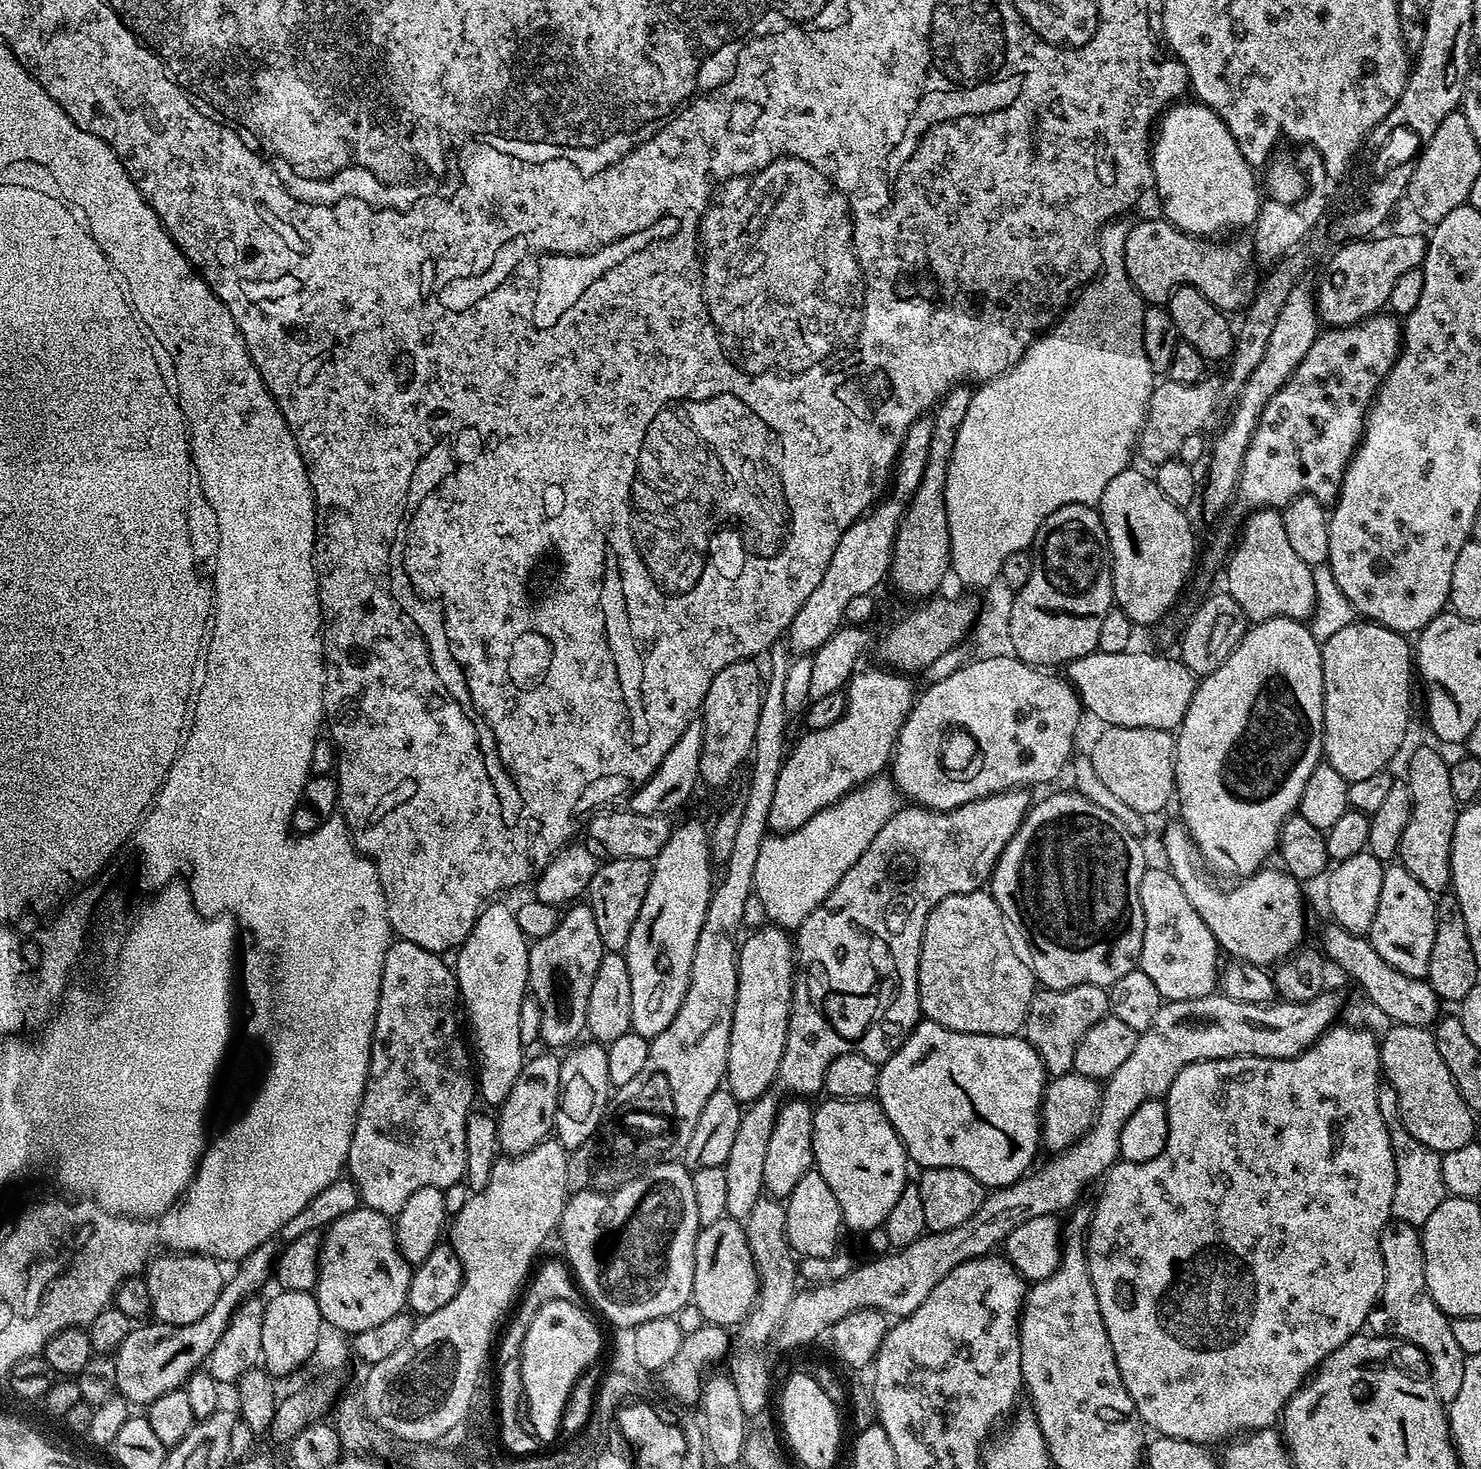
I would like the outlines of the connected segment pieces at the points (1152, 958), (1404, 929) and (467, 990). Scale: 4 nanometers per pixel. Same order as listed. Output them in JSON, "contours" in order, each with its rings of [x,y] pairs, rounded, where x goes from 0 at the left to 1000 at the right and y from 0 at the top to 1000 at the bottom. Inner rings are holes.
{"contours":[[[[773,590],[771,603],[768,603],[768,611],[771,611],[772,635],[768,658],[782,671],[782,677],[787,681],[803,681],[810,678],[818,678],[822,673],[822,660],[825,649],[821,645],[817,630],[809,625],[809,619],[804,617],[795,598],[789,592]]],[[[944,587],[935,590],[933,598],[933,609],[930,611],[930,619],[928,622],[925,635],[928,647],[930,647],[933,653],[939,658],[941,658],[941,660],[947,660],[947,663],[949,663],[952,666],[962,666],[966,658],[966,646],[968,644],[969,630],[970,613],[968,608],[964,607],[963,603],[960,603],[960,600],[957,600],[957,598],[955,598],[955,595],[952,595],[952,592],[949,592]]],[[[332,615],[324,619],[324,624],[319,631],[319,635],[314,637],[313,643],[307,649],[307,661],[308,670],[311,672],[312,686],[316,688],[316,694],[319,696],[320,711],[320,724],[323,728],[323,746],[330,752],[337,753],[342,748],[355,724],[354,708],[351,706],[351,694],[354,692],[354,677],[357,677],[357,671],[357,647],[358,640],[354,638],[354,632],[351,626],[340,615]]]]}

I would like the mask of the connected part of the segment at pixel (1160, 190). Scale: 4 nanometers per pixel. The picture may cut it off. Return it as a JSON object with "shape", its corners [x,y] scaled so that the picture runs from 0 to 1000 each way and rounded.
{"shape":[[[810,69],[799,70],[795,70],[784,78],[778,96],[778,122],[779,123],[779,131],[783,133],[783,139],[786,141],[785,149],[791,151],[795,157],[803,158],[805,161],[811,162],[821,162],[823,161],[823,158],[829,158],[831,155],[845,156],[847,153],[852,141],[852,137],[851,137],[851,133],[852,136],[852,128],[849,125],[849,118],[841,110],[841,108],[839,108],[839,102],[836,102],[836,97],[833,97],[833,91],[831,91],[828,83],[825,83],[825,80],[822,80],[822,78],[820,75],[817,75],[814,71]]]}

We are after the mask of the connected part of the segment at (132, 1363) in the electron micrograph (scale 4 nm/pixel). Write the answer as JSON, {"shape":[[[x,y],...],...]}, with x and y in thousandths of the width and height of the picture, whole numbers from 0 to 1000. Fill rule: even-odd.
{"shape":[[[230,802],[223,805],[220,810],[217,810],[190,837],[188,837],[183,844],[177,845],[177,848],[172,850],[168,855],[165,856],[159,861],[159,867],[155,868],[151,873],[151,877],[144,886],[144,889],[134,897],[134,900],[128,901],[109,901],[107,900],[95,901],[85,908],[84,913],[78,918],[77,925],[79,930],[78,948],[86,954],[87,956],[99,957],[104,952],[109,952],[109,949],[115,949],[115,946],[124,945],[130,935],[133,933],[140,926],[140,922],[147,916],[147,911],[153,908],[153,903],[165,885],[169,885],[180,871],[185,869],[186,858],[192,852],[192,847],[199,845],[199,843],[204,843],[204,840],[221,837],[231,826],[236,826],[240,822],[244,822],[243,811],[237,802]]]}

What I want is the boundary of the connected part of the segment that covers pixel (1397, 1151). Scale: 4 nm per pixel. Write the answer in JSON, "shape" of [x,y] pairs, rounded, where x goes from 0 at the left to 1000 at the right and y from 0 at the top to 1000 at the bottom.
{"shape":[[[936,737],[932,737],[930,745],[930,756],[933,758],[933,764],[936,764],[936,769],[939,772],[941,794],[943,794],[943,807],[941,807],[941,818],[940,819],[940,828],[947,832],[960,835],[968,824],[975,818],[976,813],[974,805],[973,785],[966,783],[949,767],[944,756],[944,745]]]}

